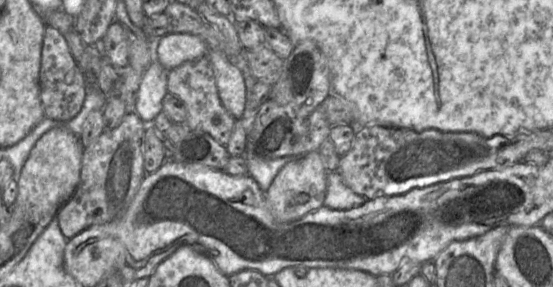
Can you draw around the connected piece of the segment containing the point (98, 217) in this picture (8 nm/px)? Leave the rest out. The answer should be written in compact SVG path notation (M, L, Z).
M128 112L120 125L106 130L83 149L80 182L72 197L59 209L57 219L62 234L68 240L93 225L106 224L121 218L132 202L146 175L143 166L142 142L146 124L135 112Z

